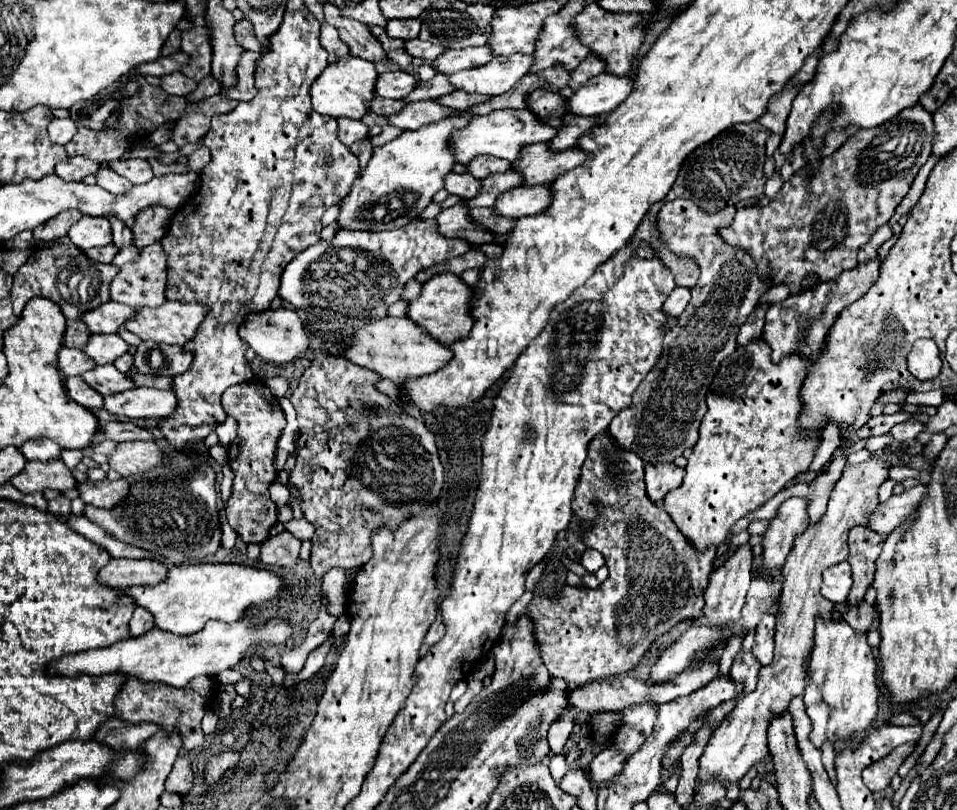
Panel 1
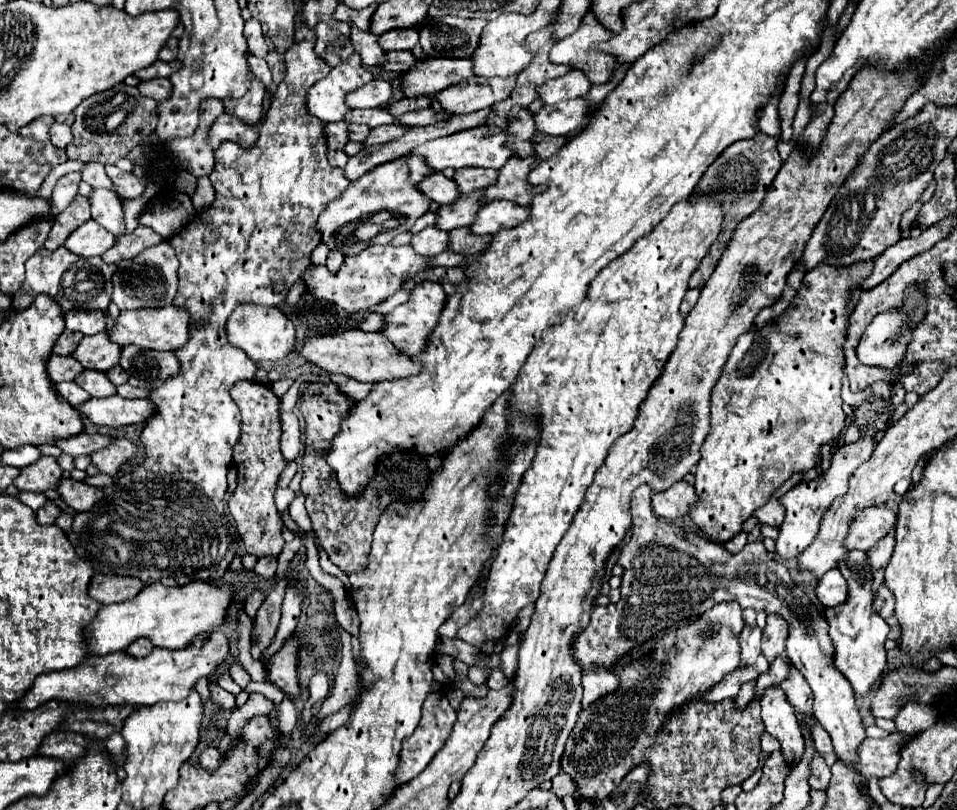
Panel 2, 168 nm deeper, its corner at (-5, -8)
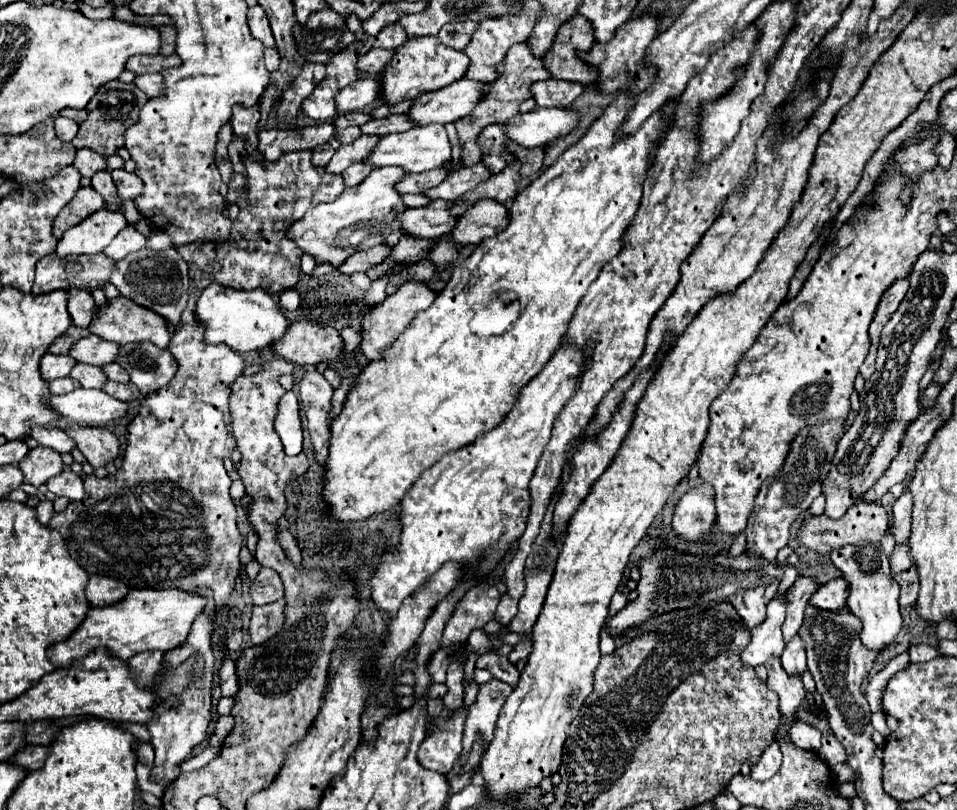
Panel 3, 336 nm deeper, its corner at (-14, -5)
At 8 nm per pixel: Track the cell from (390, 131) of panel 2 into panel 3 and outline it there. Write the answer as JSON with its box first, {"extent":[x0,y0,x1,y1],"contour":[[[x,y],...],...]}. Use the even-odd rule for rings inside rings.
{"extent":[324,136,380,174],"contour":[[[360,136],[352,144],[340,146],[336,150],[336,154],[332,156],[332,160],[324,166],[324,170],[328,174],[340,174],[340,172],[344,172],[344,168],[348,168],[350,164],[362,162],[370,154],[370,150],[376,146],[378,140],[380,140],[380,136]]]}

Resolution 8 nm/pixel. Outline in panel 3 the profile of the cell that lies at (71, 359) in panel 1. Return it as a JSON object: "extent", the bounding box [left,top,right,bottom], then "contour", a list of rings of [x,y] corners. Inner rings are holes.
{"extent":[40,354,76,380],"contour":[[[44,354],[40,360],[40,374],[44,380],[54,380],[54,378],[64,378],[70,374],[72,366],[76,360],[72,360],[68,354],[54,356],[54,354]]]}

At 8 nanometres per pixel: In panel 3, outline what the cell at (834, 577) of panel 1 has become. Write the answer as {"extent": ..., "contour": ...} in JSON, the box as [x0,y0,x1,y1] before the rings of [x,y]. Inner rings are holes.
{"extent":[810,578,848,612],"contour":[[[834,578],[818,588],[818,592],[810,598],[810,604],[820,610],[840,612],[848,600],[848,584],[844,578]]]}

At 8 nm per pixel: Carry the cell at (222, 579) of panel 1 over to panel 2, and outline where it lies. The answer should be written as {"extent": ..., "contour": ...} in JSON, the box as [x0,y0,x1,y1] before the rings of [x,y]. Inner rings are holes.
{"extent":[87,581,237,655],"contour":[[[193,581],[187,585],[167,587],[163,583],[147,585],[137,597],[103,605],[87,631],[87,645],[91,655],[107,655],[123,651],[137,637],[149,637],[155,647],[183,649],[199,633],[211,633],[211,629],[225,623],[227,611],[237,597],[237,585],[215,585],[207,581]]]}

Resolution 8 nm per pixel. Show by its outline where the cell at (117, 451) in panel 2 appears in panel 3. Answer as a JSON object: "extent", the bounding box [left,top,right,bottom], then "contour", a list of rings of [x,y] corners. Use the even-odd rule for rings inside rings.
{"extent":[64,424,120,468],"contour":[[[68,424],[64,432],[76,442],[76,448],[84,454],[84,458],[94,466],[102,468],[108,462],[114,462],[114,458],[120,452],[118,438],[96,426],[80,426],[80,424]]]}

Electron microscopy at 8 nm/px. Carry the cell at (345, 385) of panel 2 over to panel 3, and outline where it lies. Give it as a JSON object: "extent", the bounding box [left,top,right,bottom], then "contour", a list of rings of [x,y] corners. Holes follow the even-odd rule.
{"extent":[328,376,354,422],"contour":[[[354,376],[344,378],[344,380],[342,380],[342,386],[340,386],[338,390],[334,390],[334,396],[332,396],[332,412],[330,412],[330,416],[328,416],[328,422],[332,422],[332,420],[340,414],[342,404],[344,404],[346,394],[348,394],[348,390],[350,390],[352,384],[354,384]]]}

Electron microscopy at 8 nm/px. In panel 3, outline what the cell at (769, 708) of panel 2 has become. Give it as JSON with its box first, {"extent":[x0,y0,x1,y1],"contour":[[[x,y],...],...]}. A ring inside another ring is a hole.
{"extent":[768,658,806,718],"contour":[[[780,658],[768,660],[768,686],[780,696],[780,712],[786,718],[796,718],[796,708],[804,700],[806,692],[800,676],[788,676],[780,664]]]}

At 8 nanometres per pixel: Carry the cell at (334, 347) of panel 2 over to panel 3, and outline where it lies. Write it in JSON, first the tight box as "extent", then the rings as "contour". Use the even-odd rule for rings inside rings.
{"extent":[270,320,344,366],"contour":[[[300,320],[290,322],[288,332],[270,348],[276,356],[300,366],[314,366],[322,360],[344,360],[342,338],[332,326]]]}

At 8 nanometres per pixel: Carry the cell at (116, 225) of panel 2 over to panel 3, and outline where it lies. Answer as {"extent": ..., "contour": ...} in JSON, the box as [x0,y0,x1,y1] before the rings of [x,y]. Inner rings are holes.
{"extent":[92,170,120,204],"contour":[[[102,170],[102,172],[96,172],[92,176],[92,188],[102,194],[102,198],[108,202],[108,204],[120,204],[120,198],[116,196],[116,186],[112,182],[112,176],[110,176],[110,170]]]}

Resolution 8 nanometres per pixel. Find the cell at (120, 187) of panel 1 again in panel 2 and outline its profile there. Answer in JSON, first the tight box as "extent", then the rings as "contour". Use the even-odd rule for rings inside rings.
{"extent":[81,163,115,191],"contour":[[[87,163],[87,167],[83,169],[81,177],[83,177],[85,183],[89,183],[89,185],[95,187],[95,189],[103,187],[103,189],[115,191],[115,185],[111,183],[111,179],[109,179],[109,175],[105,173],[105,169],[103,169],[101,163]]]}

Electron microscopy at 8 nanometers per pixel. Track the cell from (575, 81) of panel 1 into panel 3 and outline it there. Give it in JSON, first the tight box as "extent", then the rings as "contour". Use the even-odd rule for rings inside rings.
{"extent":[530,78,584,108],"contour":[[[556,78],[534,82],[530,86],[536,106],[544,106],[544,108],[560,108],[560,106],[566,108],[582,94],[582,90],[584,90],[582,84],[564,82],[564,80],[556,80]]]}

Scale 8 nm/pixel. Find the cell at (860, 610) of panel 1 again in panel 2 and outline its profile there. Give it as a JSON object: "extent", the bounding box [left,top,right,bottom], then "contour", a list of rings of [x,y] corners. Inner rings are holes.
{"extent":[873,585,895,619],"contour":[[[881,585],[879,593],[877,593],[875,601],[873,601],[873,607],[875,607],[875,613],[877,613],[879,617],[883,617],[883,619],[889,619],[889,617],[893,615],[895,597],[893,597],[893,593],[891,593],[885,585]]]}

